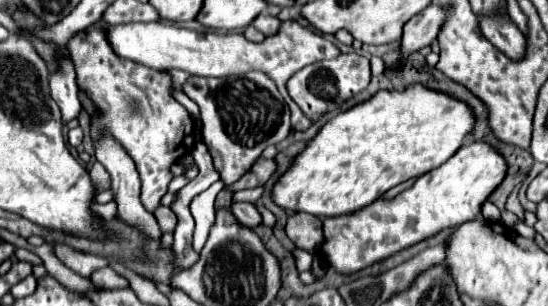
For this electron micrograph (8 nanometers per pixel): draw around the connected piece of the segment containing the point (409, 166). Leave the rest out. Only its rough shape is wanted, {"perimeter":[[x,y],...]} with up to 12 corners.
{"perimeter":[[420,84],[330,118],[274,182],[334,218],[444,164],[470,108]]}

